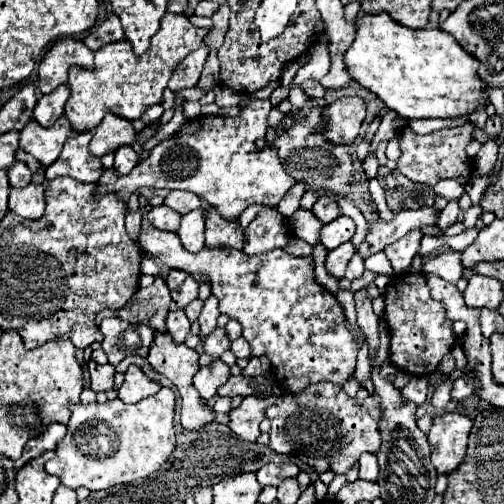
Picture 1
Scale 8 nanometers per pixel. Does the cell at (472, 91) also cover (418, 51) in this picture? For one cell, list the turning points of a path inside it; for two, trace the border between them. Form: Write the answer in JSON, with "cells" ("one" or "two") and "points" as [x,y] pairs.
{"cells":"one","points":[[448,69]]}

